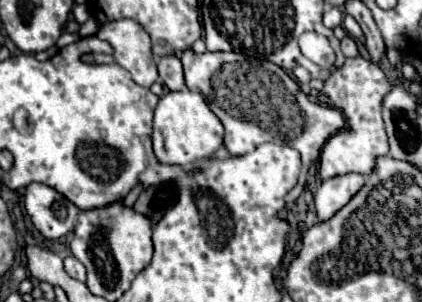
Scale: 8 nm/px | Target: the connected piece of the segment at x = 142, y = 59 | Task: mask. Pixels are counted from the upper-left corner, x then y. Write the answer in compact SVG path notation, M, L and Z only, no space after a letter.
M116 20L104 24L98 34L100 40L112 44L112 60L132 74L132 80L150 88L158 80L158 70L150 50L150 38L134 20Z

